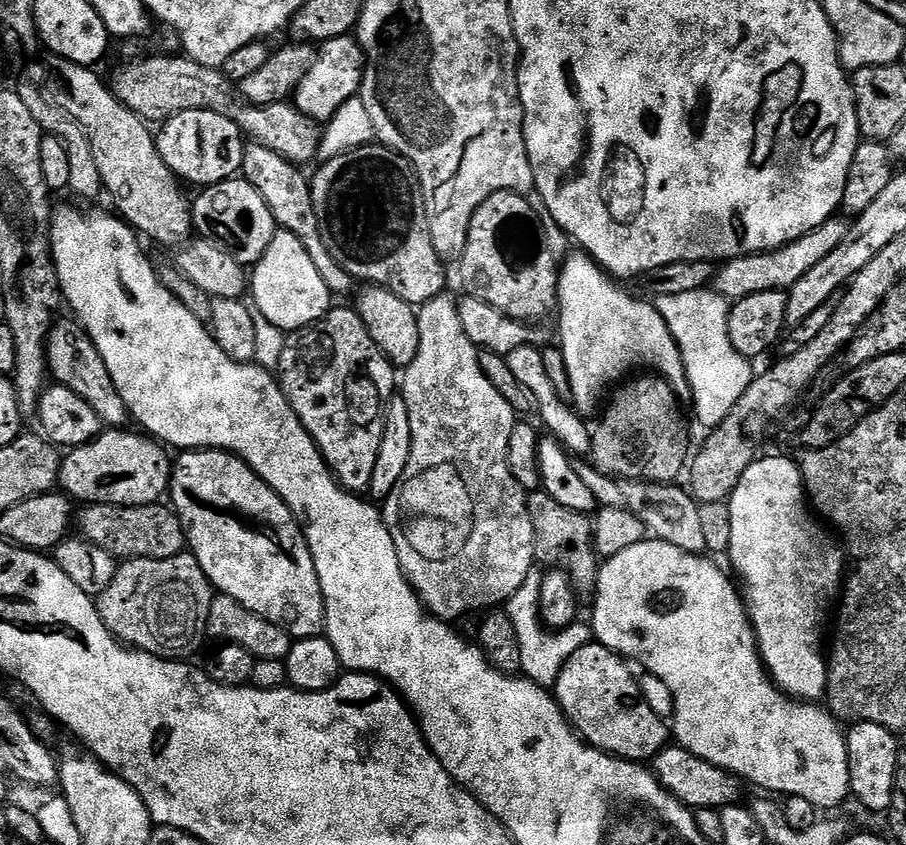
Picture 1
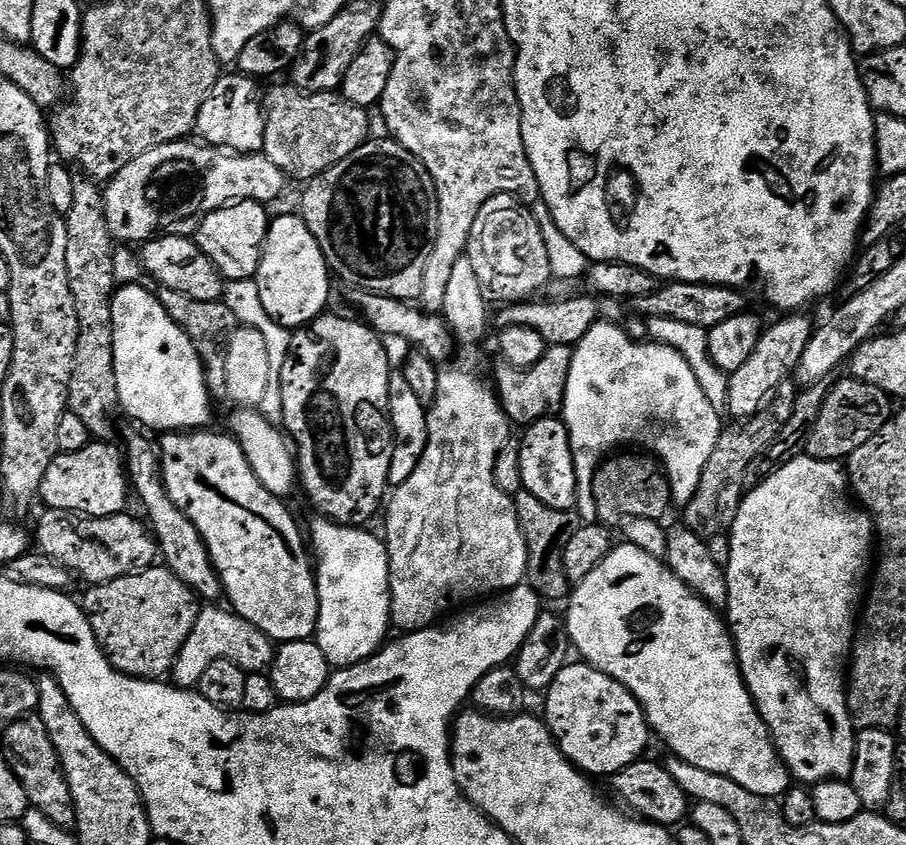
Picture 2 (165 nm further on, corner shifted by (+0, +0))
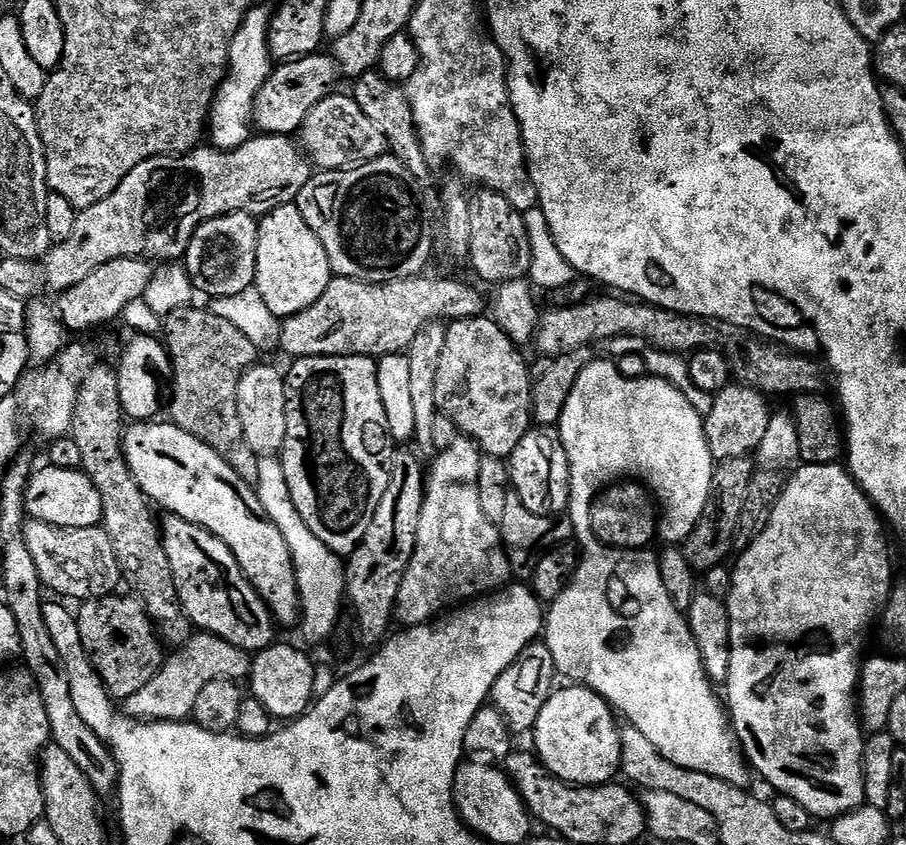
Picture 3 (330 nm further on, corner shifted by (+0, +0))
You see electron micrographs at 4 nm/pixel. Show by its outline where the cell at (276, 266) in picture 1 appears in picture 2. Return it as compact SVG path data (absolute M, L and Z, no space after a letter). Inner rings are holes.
M299 215L280 216L268 225L268 237L264 243L264 252L260 256L260 265L255 274L258 294L262 294L262 306L266 306L266 314L274 318L286 329L295 330L311 324L317 316L325 311L328 304L328 276L330 269L314 234L306 226Z

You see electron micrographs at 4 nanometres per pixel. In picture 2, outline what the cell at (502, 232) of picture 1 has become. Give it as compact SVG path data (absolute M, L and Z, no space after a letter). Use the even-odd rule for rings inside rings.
M512 194L490 198L482 206L482 210L478 210L478 218L474 218L474 226L468 239L466 255L470 266L474 266L474 274L478 274L481 288L489 297L497 296L500 302L524 302L543 293L549 280L553 279L546 242L531 207Z

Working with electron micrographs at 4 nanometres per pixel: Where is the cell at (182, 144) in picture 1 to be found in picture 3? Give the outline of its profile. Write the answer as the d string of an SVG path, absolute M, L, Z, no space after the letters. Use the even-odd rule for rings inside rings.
M317 54L301 60L280 62L273 67L271 76L262 86L252 112L255 127L270 136L287 136L299 133L306 114L322 102L322 98L333 95L338 77L338 65L331 55Z

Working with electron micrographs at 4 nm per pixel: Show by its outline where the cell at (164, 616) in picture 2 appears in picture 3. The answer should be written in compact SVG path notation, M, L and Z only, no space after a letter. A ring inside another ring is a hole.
M120 595L83 601L79 605L80 612L75 613L78 634L88 660L99 674L108 695L116 702L128 700L130 694L138 694L138 690L142 690L142 686L146 686L146 682L158 674L166 659L165 645L143 604L139 599L127 600Z

